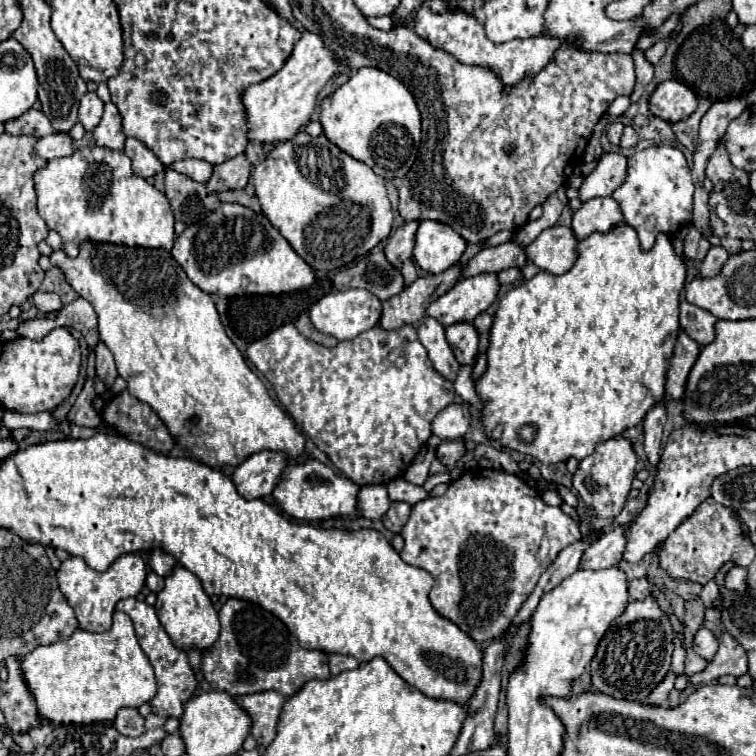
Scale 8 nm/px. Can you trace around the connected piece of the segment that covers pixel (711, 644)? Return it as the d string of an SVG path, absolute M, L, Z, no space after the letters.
M699 628L699 632L695 634L695 652L699 656L703 656L705 660L711 660L717 652L717 640L715 636L707 630L707 628Z

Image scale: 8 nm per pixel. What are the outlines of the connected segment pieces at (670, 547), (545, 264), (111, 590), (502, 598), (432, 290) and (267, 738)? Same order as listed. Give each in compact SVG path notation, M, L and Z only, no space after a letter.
M713 498L705 500L693 516L689 516L661 546L661 552L659 552L659 566L673 578L673 580L683 580L683 582L697 582L701 586L705 586L709 580L715 580L715 574L727 564L727 562L733 562L735 566L743 566L747 568L751 564L755 556L755 548L751 544L751 540L743 534L741 530L741 522L737 520L735 512L725 508L725 506L719 506Z
M553 226L543 230L527 248L527 262L535 264L537 268L549 272L549 274L565 274L577 254L575 254L577 238L571 232L571 228L565 226Z
M125 554L119 560L115 560L109 566L109 570L95 572L87 566L83 558L71 556L57 570L57 580L59 580L61 592L65 594L67 602L75 610L79 626L87 632L105 632L111 628L111 616L113 616L115 604L123 598L137 596L143 590L147 580L147 566L139 554Z
M493 468L463 472L449 484L443 496L415 504L401 536L405 540L401 550L403 562L415 564L435 578L435 588L429 592L431 606L479 644L501 636L537 586L543 570L565 546L585 538L569 514L557 506L545 504L539 492L527 486L519 476Z
M451 266L441 274L417 278L411 286L405 286L405 290L395 294L395 298L383 302L379 326L385 330L397 330L407 324L411 326L419 324L425 316L427 306L457 282L459 272L461 266Z
M267 690L267 692L239 696L235 700L239 702L239 706L247 710L247 714L253 720L251 736L257 740L259 748L267 748L277 736L279 714L287 698L275 690Z

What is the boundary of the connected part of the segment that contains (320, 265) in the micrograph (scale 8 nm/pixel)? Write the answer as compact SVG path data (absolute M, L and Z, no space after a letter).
M299 132L295 138L275 144L267 158L253 170L253 180L263 214L313 270L329 272L353 264L359 256L369 254L371 248L385 240L393 228L393 210L387 198L385 180L365 162L339 150L325 134L311 138L307 132Z

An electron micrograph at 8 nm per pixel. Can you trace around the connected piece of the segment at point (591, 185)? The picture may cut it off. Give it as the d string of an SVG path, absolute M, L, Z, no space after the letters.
M609 152L601 156L597 168L583 178L579 186L579 200L587 202L597 196L611 196L613 190L625 178L625 166L627 166L627 158L619 152Z

